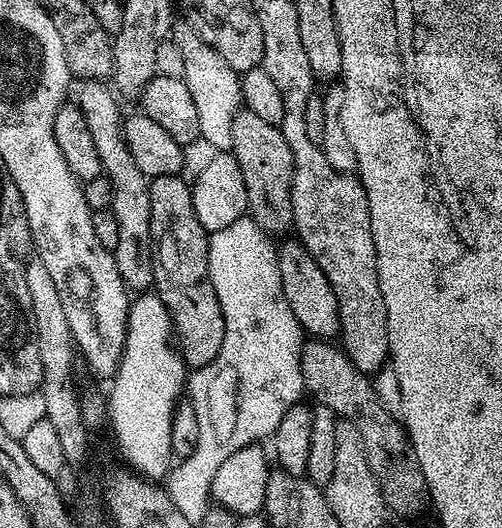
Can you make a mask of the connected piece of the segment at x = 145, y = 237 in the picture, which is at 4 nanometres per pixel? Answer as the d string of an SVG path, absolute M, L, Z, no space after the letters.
M97 79L80 82L78 86L77 106L85 117L85 125L89 125L89 134L93 136L97 157L101 157L103 175L112 187L109 210L113 213L113 217L117 217L117 245L113 252L117 273L121 273L123 284L128 289L135 293L143 293L155 281L151 242L151 202L149 201L151 179L145 173L141 173L141 169L137 169L137 161L133 161L133 155L125 145L123 140L125 115L124 112L119 112L120 100L116 92L106 82Z

